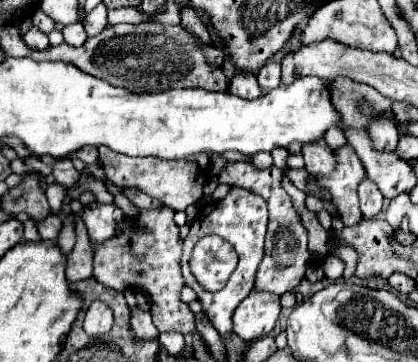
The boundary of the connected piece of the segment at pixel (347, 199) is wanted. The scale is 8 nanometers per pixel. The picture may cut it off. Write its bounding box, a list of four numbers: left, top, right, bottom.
[317,145,366,227]

